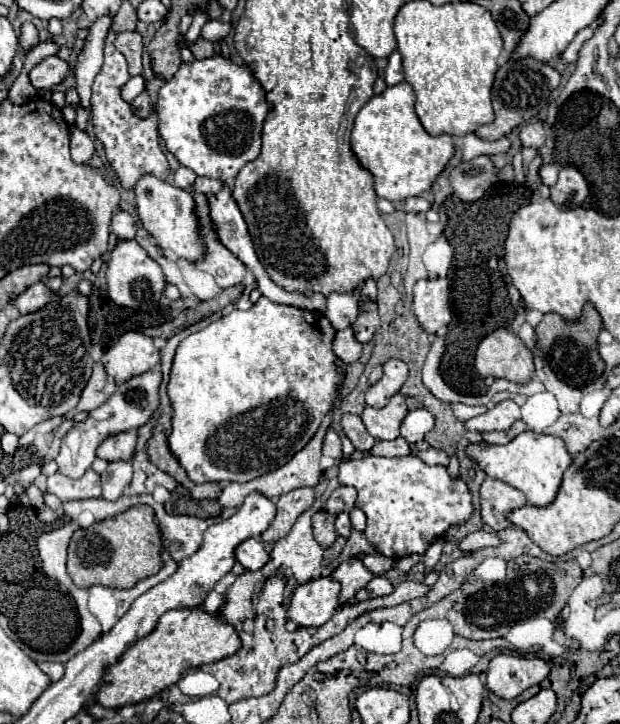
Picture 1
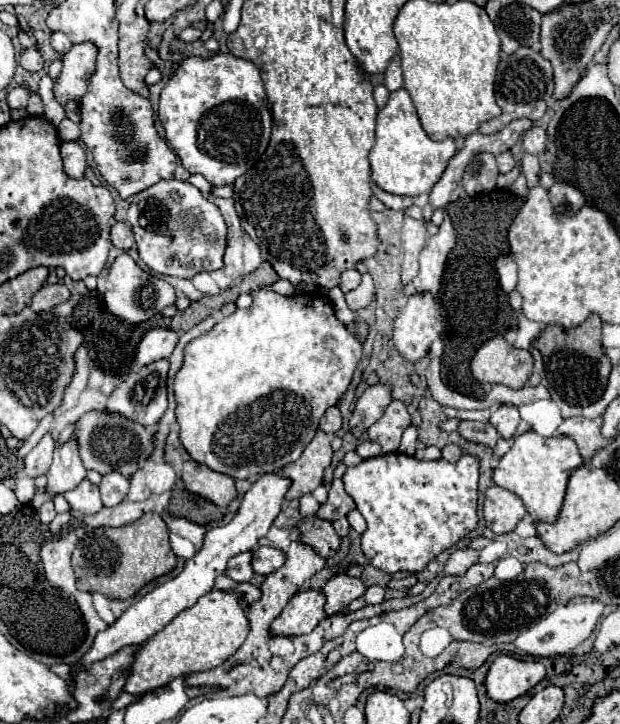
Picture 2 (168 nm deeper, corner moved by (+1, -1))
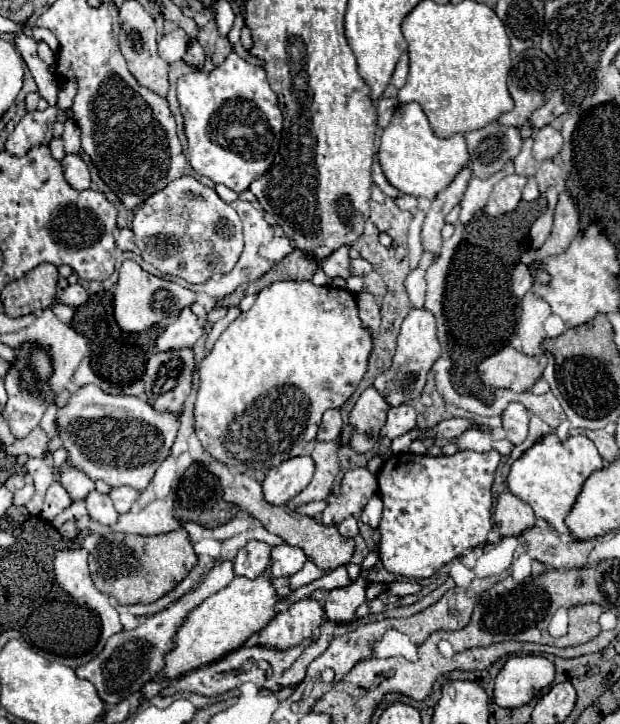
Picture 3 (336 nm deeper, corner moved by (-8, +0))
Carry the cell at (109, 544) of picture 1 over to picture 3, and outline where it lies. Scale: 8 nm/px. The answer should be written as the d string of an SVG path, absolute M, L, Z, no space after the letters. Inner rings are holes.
M184 527L162 535L124 535L106 533L88 557L94 587L112 595L120 605L152 603L172 591L196 565L196 553Z

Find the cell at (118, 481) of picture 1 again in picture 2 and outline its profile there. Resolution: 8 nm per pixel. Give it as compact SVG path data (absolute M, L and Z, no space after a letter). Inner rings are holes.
M109 472L103 476L101 482L101 498L105 506L117 506L125 500L129 492L129 478L121 476L119 472Z

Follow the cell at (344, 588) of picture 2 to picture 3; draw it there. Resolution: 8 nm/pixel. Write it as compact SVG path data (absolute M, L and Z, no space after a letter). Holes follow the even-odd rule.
M358 577L348 587L332 589L324 603L324 611L330 621L346 623L354 619L354 613L362 603L366 603L366 581Z

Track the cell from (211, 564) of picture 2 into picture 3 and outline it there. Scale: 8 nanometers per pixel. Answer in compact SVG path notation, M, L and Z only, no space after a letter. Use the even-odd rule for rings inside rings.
M308 455L288 459L266 473L262 481L264 499L276 507L286 505L290 499L294 499L308 487L312 475L314 475L314 461Z

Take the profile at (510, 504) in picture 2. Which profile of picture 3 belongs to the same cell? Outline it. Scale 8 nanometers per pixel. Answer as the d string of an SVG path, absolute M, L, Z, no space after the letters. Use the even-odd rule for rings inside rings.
M510 491L500 493L494 507L494 523L500 535L520 535L534 527L536 515L528 503L512 495Z

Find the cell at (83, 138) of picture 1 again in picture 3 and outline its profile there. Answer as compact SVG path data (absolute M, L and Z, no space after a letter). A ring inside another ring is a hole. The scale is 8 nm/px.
M68 153L62 159L62 167L64 167L64 177L66 181L74 187L74 189L88 189L90 187L90 169L86 165L86 161L80 155Z

